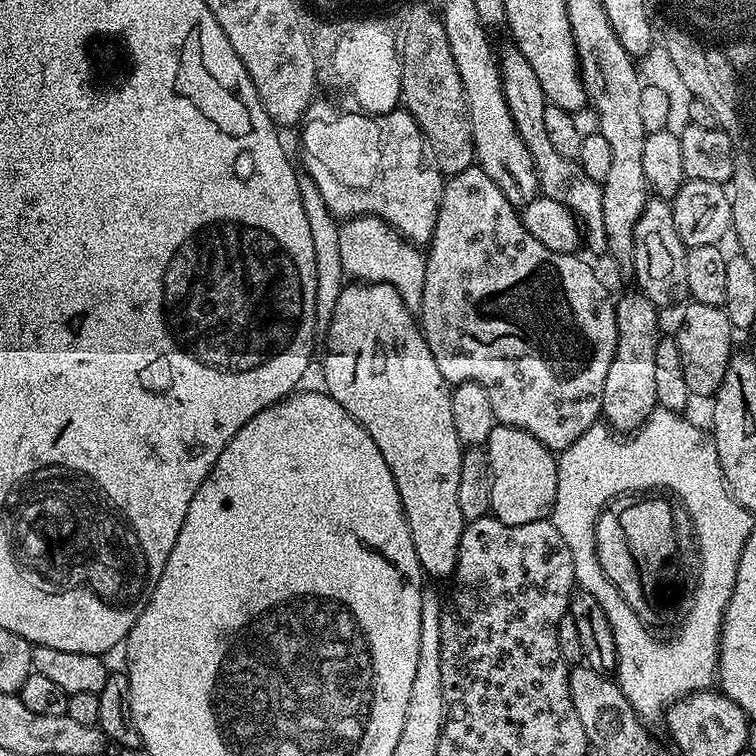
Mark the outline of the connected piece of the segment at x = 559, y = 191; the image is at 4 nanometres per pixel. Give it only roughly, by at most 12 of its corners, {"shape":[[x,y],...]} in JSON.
{"shape":[[514,46],[498,54],[502,94],[530,150],[540,192],[580,222],[592,252],[608,246],[601,184],[546,134],[549,104]]}

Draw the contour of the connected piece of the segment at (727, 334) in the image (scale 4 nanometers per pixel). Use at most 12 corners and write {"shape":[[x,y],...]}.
{"shape":[[688,302],[674,339],[693,397],[715,397],[734,354],[723,307]]}

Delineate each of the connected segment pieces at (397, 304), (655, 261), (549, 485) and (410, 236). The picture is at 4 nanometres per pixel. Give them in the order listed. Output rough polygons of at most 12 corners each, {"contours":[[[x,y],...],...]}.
{"contours":[[[345,283],[323,391],[374,438],[425,577],[465,521],[452,393],[389,284]],[[649,198],[634,226],[635,287],[657,310],[688,296],[671,203]],[[490,430],[491,515],[549,519],[557,457],[534,434]],[[313,99],[303,171],[333,216],[434,234],[446,180],[403,110]]]}

